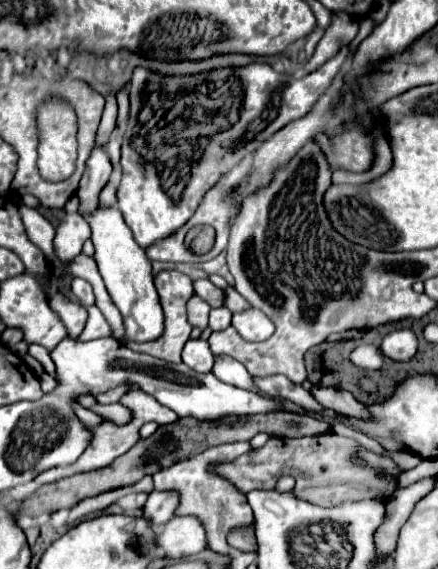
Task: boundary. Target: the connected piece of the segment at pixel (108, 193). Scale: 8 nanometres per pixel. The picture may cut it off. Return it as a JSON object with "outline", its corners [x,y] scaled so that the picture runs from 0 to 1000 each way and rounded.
{"outline":[[[260,293],[249,318],[240,323],[240,330],[231,334],[231,341],[226,341],[226,348],[231,348],[226,355],[244,359],[244,362],[263,362],[263,355],[267,355],[265,337],[276,318],[276,309],[276,293]]]}

